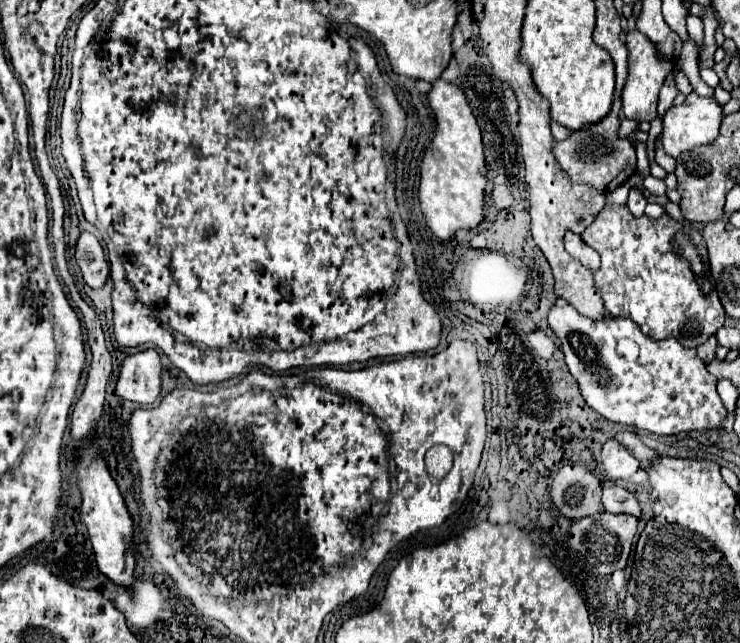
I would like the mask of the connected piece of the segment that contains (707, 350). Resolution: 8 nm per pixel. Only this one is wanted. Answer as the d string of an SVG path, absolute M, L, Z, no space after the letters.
M710 336L702 346L698 346L698 358L700 358L700 360L704 360L704 362L714 360L714 358L716 358L716 346L718 346L716 338L714 338L714 336Z

